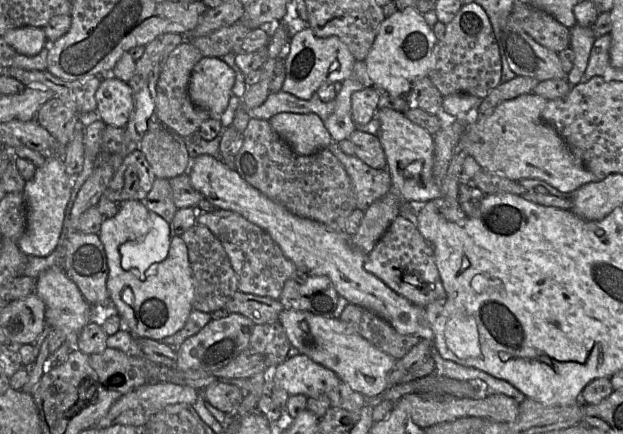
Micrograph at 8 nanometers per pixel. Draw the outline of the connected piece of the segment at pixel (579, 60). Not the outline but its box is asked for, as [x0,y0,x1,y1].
[566,25,596,86]

